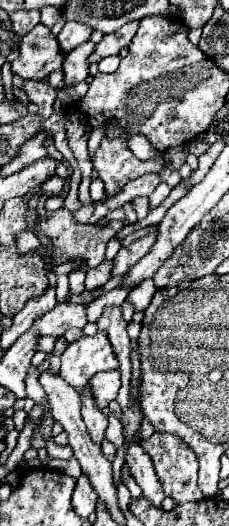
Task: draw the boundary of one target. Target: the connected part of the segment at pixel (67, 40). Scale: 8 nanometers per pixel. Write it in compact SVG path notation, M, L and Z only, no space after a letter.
M67 21L67 23L63 25L63 29L61 29L61 33L57 35L61 49L63 49L65 53L69 53L69 51L75 49L77 45L89 41L91 31L93 31L93 29L89 29L87 25L81 25L81 23L77 23L77 21Z

